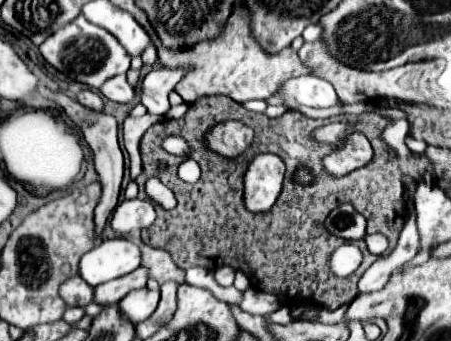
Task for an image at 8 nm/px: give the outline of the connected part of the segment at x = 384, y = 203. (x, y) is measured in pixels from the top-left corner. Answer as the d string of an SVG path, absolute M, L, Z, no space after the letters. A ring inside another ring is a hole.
M210 96L200 98L198 102L190 104L188 112L180 120L166 120L158 126L152 126L142 142L140 142L140 154L144 170L136 178L136 184L140 188L138 198L148 198L144 192L144 182L148 176L156 172L158 162L168 162L166 172L156 172L158 178L176 194L176 208L174 210L162 210L162 206L156 206L158 220L154 226L146 228L142 232L142 240L150 246L164 248L172 254L174 262L180 268L190 266L202 266L202 260L206 260L206 266L230 266L230 262L236 268L244 268L250 276L252 272L252 288L270 292L276 296L282 296L282 304L292 308L304 306L304 304L318 304L328 310L336 310L344 304L350 304L358 296L358 280L366 272L366 268L372 266L372 262L378 260L378 256L370 254L364 240L358 240L356 246L362 250L362 264L360 268L346 276L338 278L330 270L330 256L338 246L348 241L338 238L325 231L324 208L338 208L338 204L350 202L366 220L368 220L368 234L384 234L392 248L396 248L400 230L404 226L406 208L404 201L404 182L402 176L410 176L414 180L424 180L426 170L430 168L430 162L424 154L410 152L408 156L394 156L390 146L380 138L382 130L392 122L392 118L374 112L364 112L356 119L353 127L345 132L345 136L354 131L364 132L364 136L370 140L374 148L374 158L364 166L358 168L342 178L334 178L324 174L320 160L326 154L326 146L318 144L310 138L312 128L320 126L322 120L312 120L302 116L300 112L288 110L284 116L276 120L266 120L264 114L248 112L238 102L224 98L224 96ZM226 120L238 120L250 128L254 128L254 140L248 146L248 150L236 158L226 158L206 144L206 134L212 126L226 122ZM168 134L180 134L188 140L192 152L188 158L196 160L202 168L202 176L196 184L186 184L176 176L176 168L180 162L184 162L184 156L172 156L160 148L160 142ZM272 152L278 154L286 164L286 180L284 180L284 194L280 194L278 202L270 212L250 212L244 206L244 172L250 160L256 154ZM306 166L316 176L316 180L308 186L294 182L294 172Z

